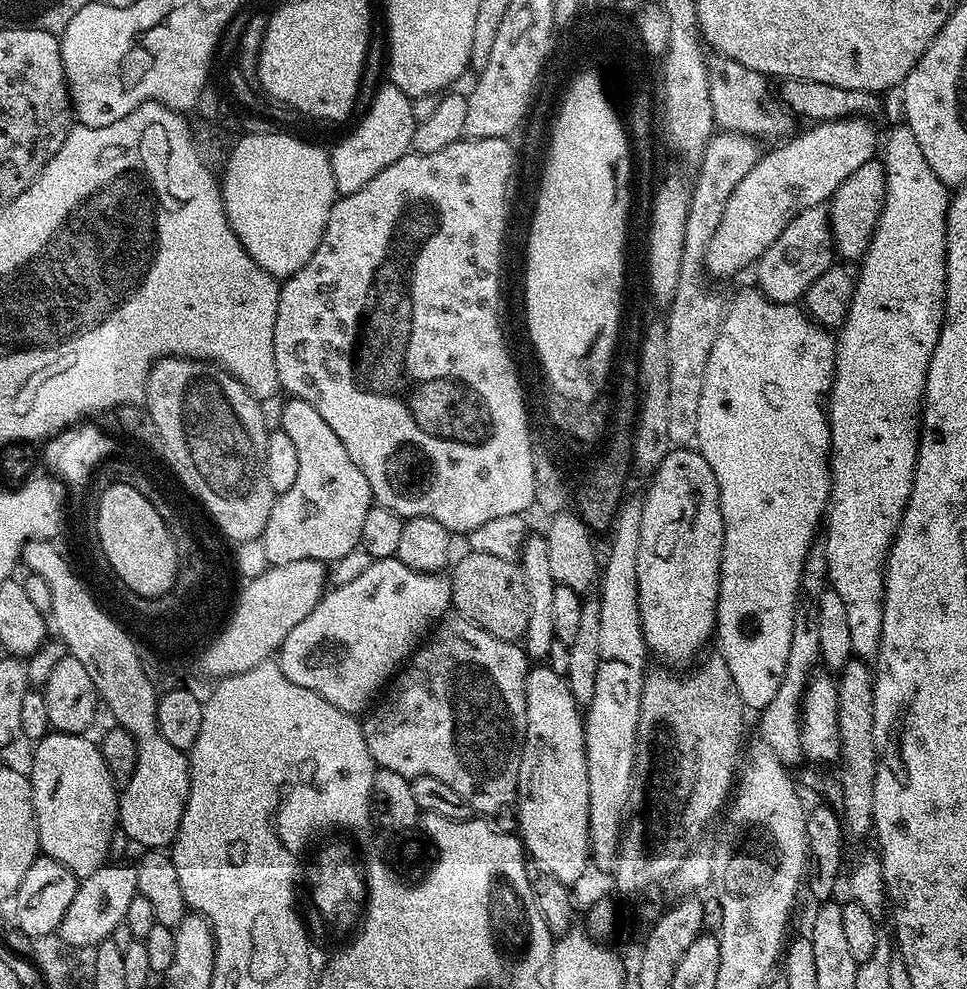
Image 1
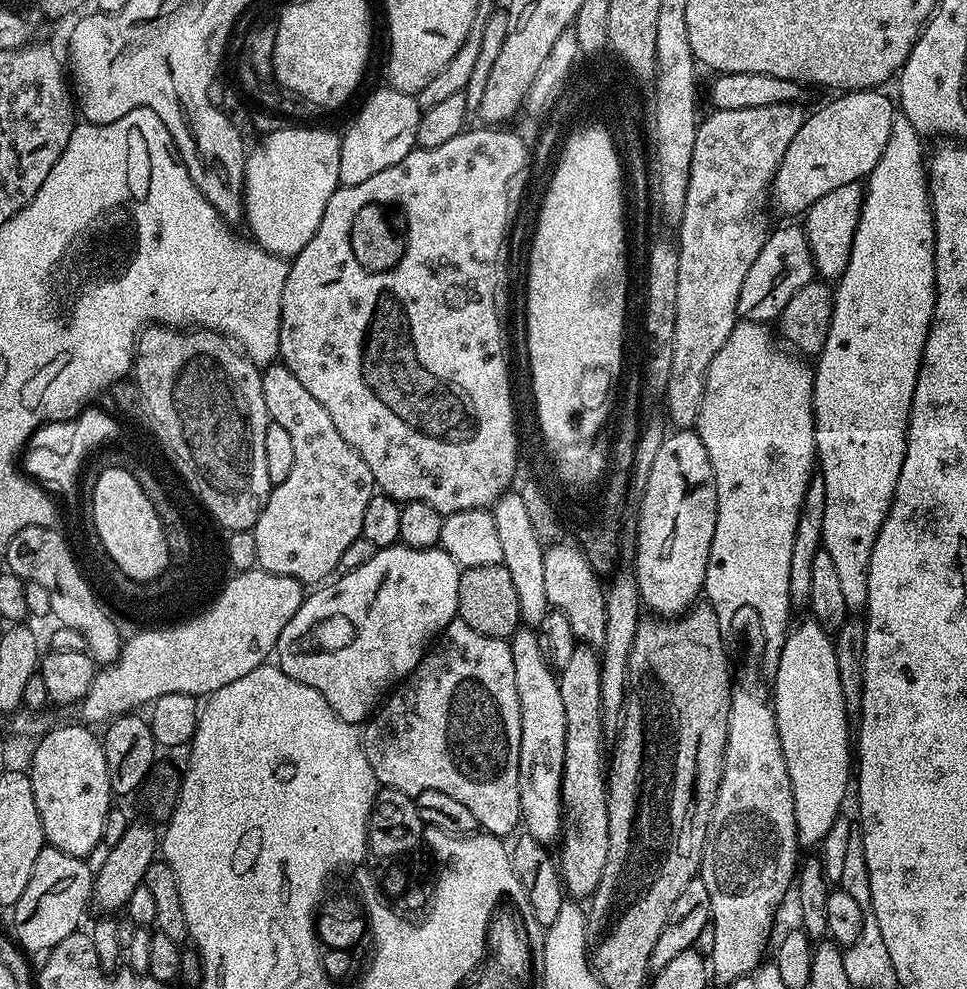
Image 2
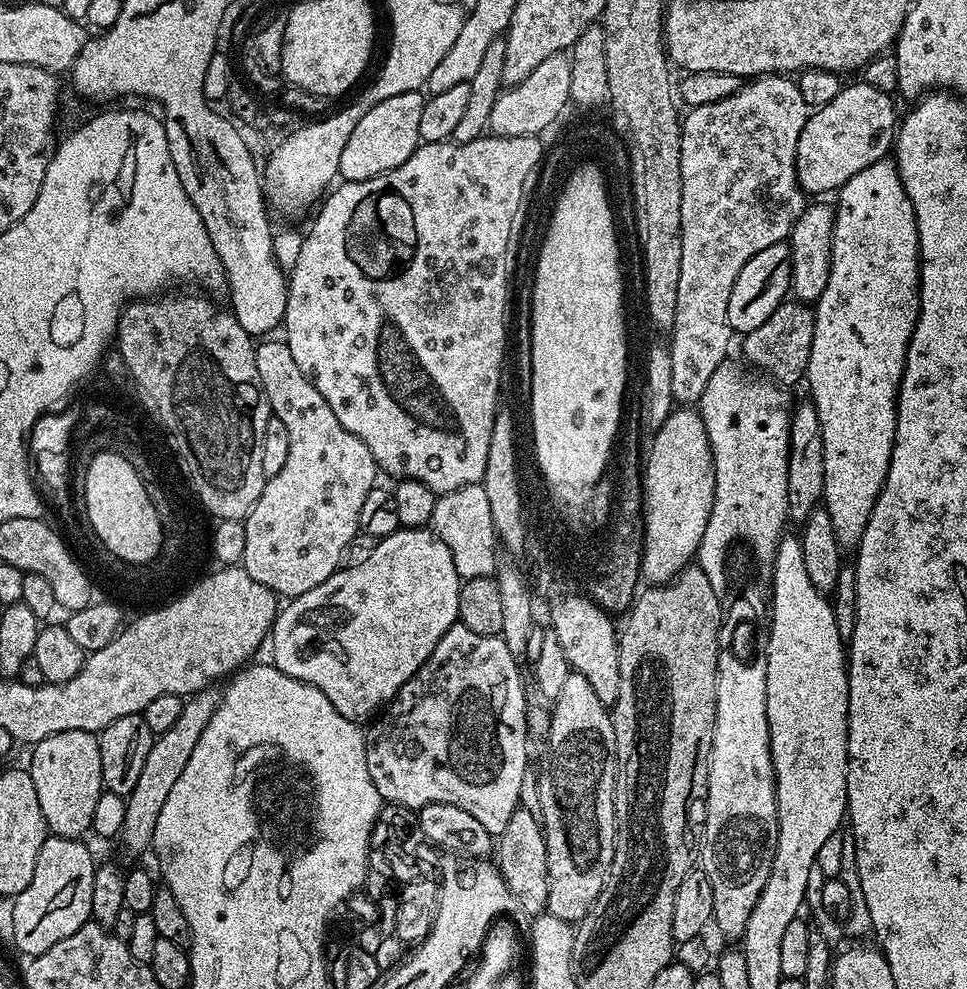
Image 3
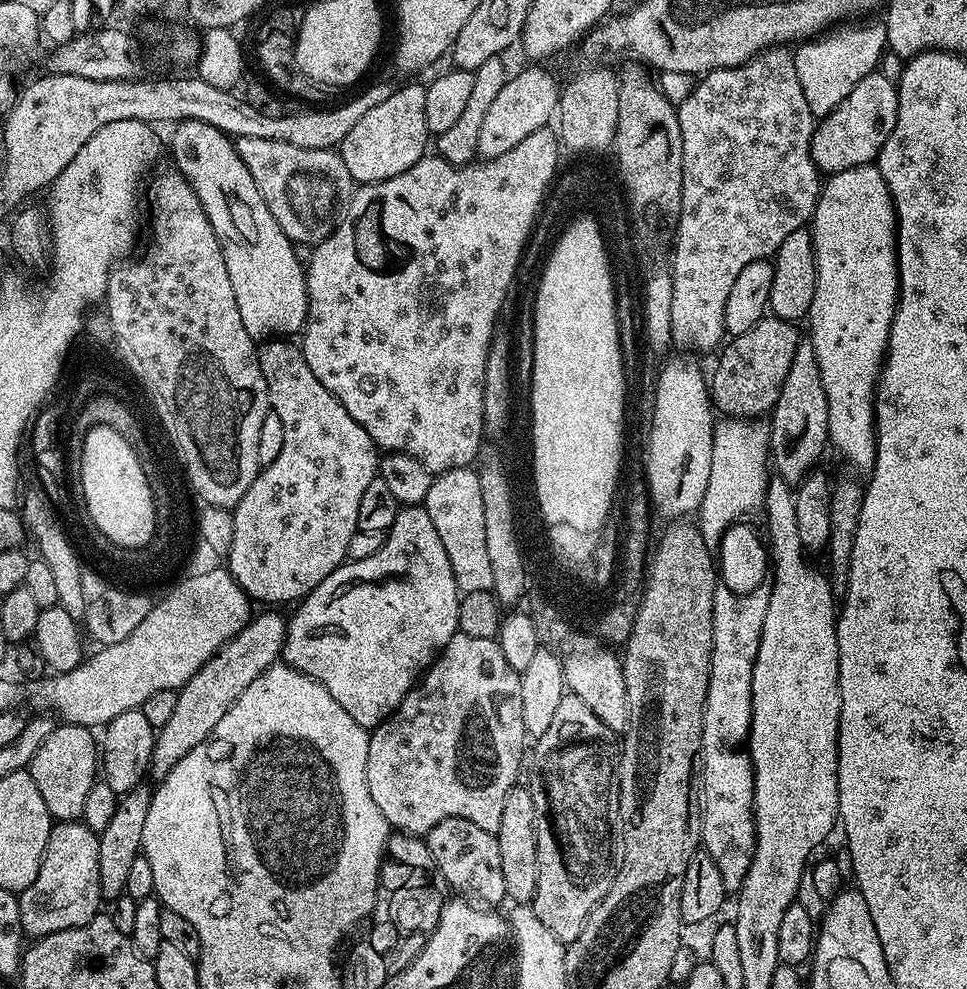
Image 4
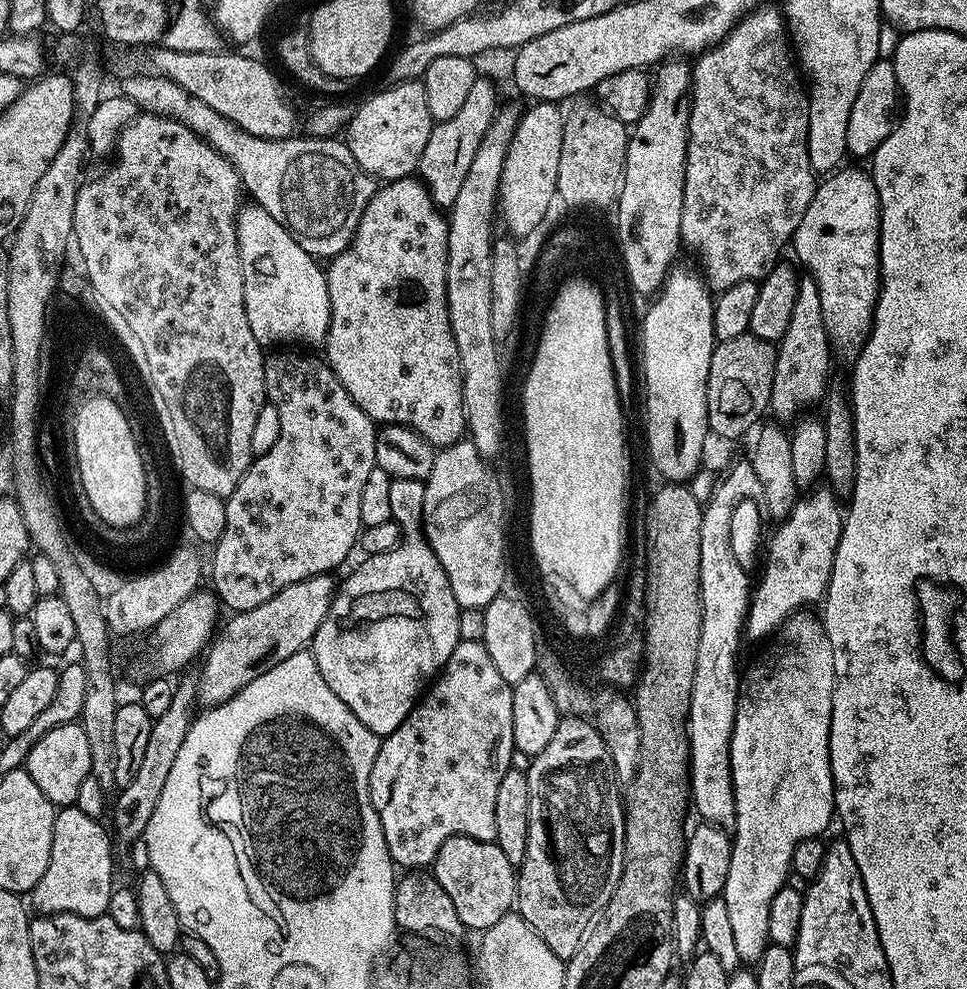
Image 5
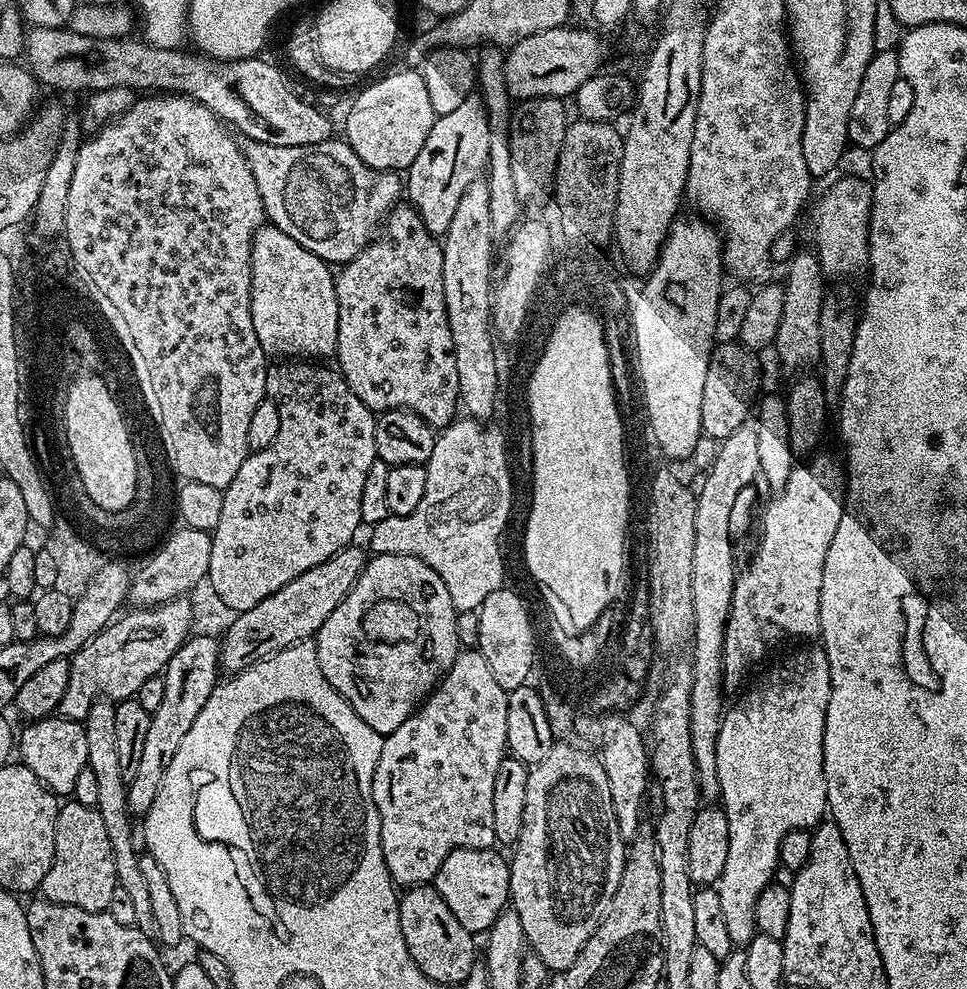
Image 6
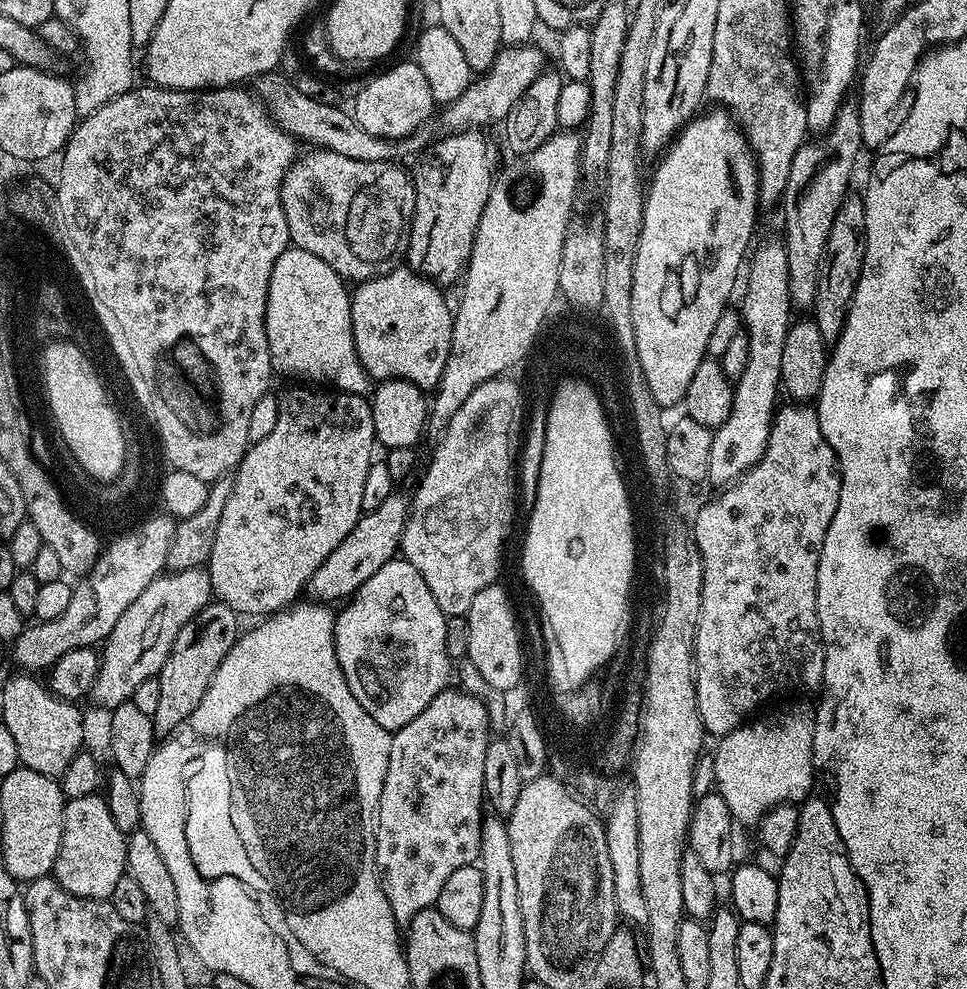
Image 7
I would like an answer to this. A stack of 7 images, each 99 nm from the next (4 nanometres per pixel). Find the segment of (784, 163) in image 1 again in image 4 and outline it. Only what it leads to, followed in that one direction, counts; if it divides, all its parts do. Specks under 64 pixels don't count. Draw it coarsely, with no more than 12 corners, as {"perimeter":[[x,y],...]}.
{"perimeter":[[877,70],[815,125],[812,160],[831,174],[871,164],[898,118]]}

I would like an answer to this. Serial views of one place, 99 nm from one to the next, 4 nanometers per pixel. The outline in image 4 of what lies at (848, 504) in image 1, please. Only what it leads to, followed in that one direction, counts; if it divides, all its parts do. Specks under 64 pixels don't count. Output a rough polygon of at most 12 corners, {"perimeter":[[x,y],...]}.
{"perimeter":[[875,163],[833,172],[810,221],[807,323],[828,438],[876,461],[874,397],[900,296]]}

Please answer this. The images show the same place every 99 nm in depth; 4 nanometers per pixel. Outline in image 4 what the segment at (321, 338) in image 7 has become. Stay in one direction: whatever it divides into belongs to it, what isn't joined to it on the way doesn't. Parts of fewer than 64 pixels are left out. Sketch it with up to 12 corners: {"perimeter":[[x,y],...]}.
{"perimeter":[[177,123],[175,167],[222,246],[242,326],[295,337],[308,278],[235,143]]}

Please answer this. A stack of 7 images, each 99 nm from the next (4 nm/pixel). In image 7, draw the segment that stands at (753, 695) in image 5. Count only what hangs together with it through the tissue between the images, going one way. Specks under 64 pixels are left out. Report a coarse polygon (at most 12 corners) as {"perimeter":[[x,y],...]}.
{"perimeter":[[776,712],[719,737],[737,821],[809,799],[814,720]]}

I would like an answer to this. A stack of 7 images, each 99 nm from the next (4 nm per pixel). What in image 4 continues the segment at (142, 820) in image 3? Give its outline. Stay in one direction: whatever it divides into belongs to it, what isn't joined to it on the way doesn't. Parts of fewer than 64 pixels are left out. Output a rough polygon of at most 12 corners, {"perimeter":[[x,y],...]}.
{"perimeter":[[288,620],[248,625],[178,689],[156,732],[162,778],[281,659]]}

